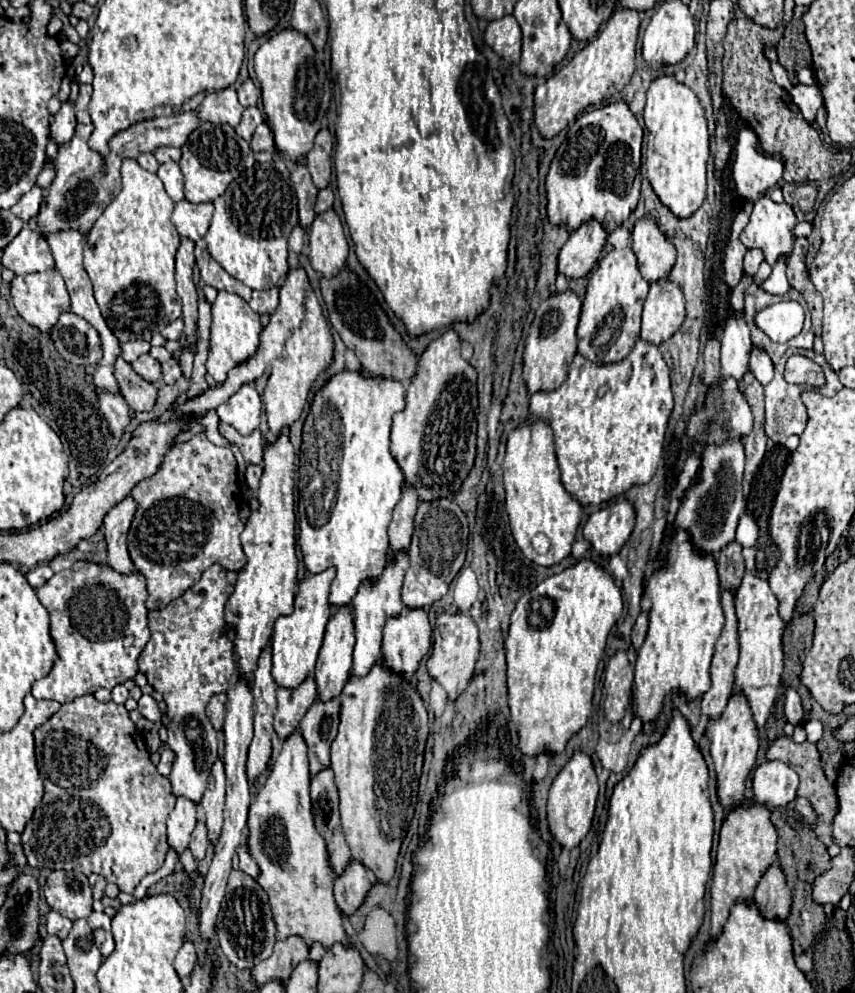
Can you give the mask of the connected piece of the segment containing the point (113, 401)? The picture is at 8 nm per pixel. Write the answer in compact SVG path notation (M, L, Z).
M98 391L98 397L100 397L100 411L104 413L104 417L108 421L110 433L120 439L124 435L126 425L130 423L130 407L128 407L128 403L120 395L114 397L114 395L102 393L102 391Z

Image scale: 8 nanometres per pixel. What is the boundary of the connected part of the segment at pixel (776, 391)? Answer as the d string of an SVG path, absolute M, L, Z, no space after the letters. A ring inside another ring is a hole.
M784 361L776 365L774 379L766 385L766 421L764 429L774 445L784 445L790 435L800 435L808 415L800 401L804 385L784 383Z

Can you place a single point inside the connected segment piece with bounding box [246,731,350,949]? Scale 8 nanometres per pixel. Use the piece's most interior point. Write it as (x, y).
(282, 838)

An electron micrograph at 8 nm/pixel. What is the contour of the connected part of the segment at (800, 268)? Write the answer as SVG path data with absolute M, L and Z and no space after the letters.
M804 237L796 239L794 247L792 247L792 253L788 257L786 275L788 275L790 285L804 295L804 299L806 299L810 311L812 311L812 331L816 335L820 335L820 329L822 329L822 297L808 279L806 265L804 265L806 253L808 253L808 241Z

